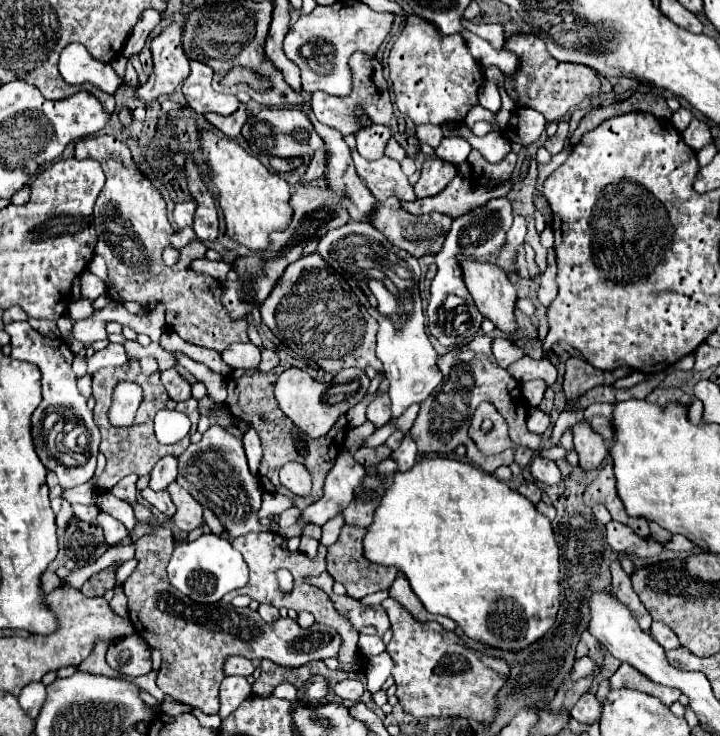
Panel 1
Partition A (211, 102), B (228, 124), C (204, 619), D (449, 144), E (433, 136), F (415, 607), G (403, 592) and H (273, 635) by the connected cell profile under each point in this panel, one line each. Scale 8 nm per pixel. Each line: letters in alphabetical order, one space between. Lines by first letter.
A
B
C H
D
E
F G

